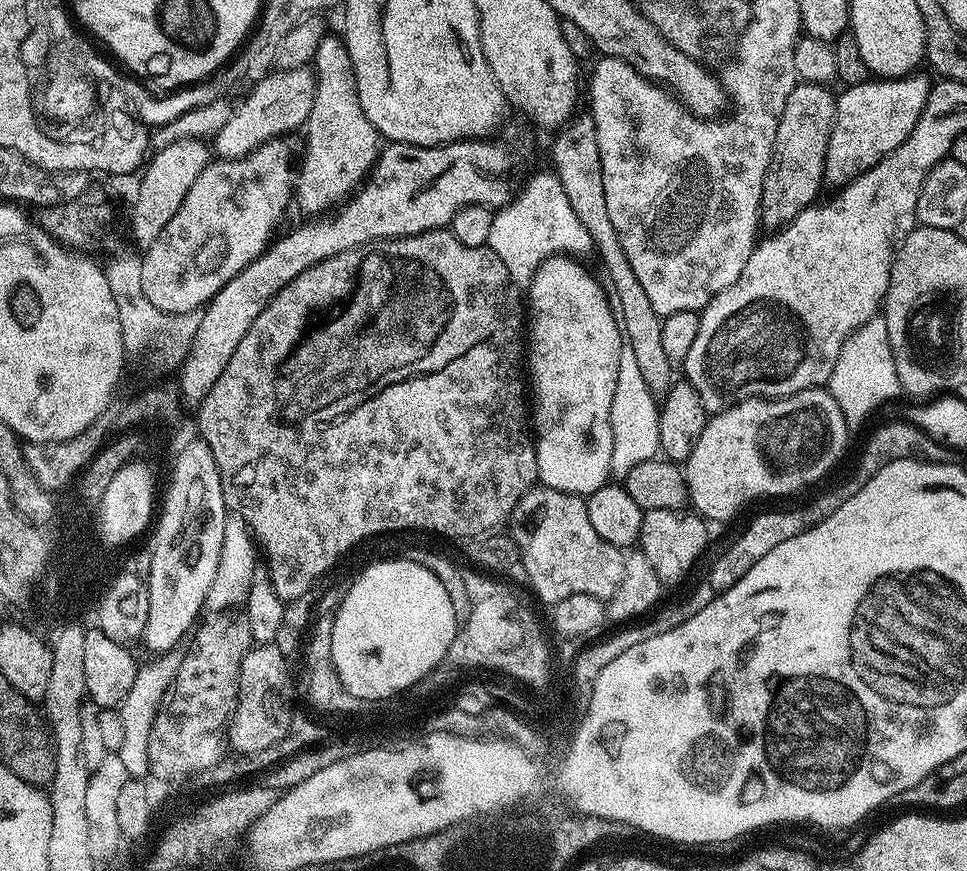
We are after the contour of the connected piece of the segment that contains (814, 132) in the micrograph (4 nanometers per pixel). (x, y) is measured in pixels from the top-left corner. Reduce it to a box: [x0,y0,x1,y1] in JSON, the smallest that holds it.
[760,82,837,230]

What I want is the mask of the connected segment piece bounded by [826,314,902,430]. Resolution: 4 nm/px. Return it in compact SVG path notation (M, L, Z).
M883 315L871 316L854 334L850 334L850 338L842 346L842 354L838 354L838 362L834 362L834 370L826 387L832 393L834 402L838 402L838 410L842 410L842 418L846 418L849 430L862 427L864 419L875 408L880 408L887 400L901 395L890 334L886 330Z

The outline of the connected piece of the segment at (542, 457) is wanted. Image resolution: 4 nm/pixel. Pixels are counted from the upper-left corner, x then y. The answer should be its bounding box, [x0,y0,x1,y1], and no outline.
[526,254,626,498]

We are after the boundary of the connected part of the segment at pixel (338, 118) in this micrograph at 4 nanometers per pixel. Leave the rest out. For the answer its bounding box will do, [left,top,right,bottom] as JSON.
[294,34,378,214]

